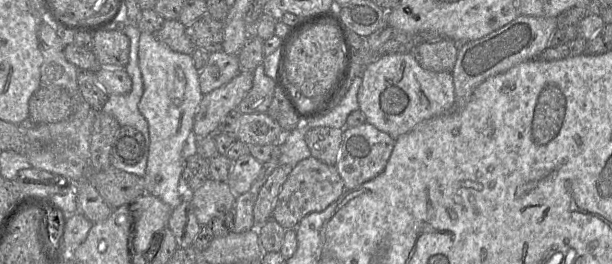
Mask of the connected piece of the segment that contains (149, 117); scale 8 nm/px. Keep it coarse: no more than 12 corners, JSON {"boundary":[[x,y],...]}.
{"boundary":[[140,34],[145,191],[174,208],[204,96],[191,55]]}

